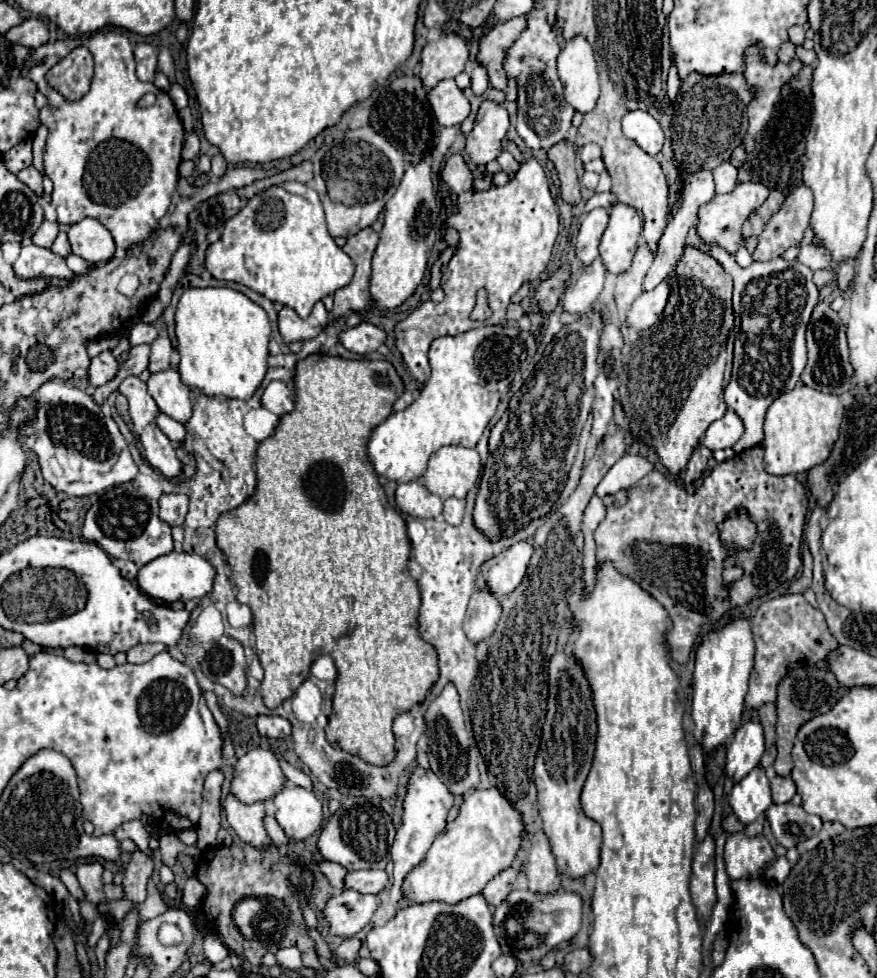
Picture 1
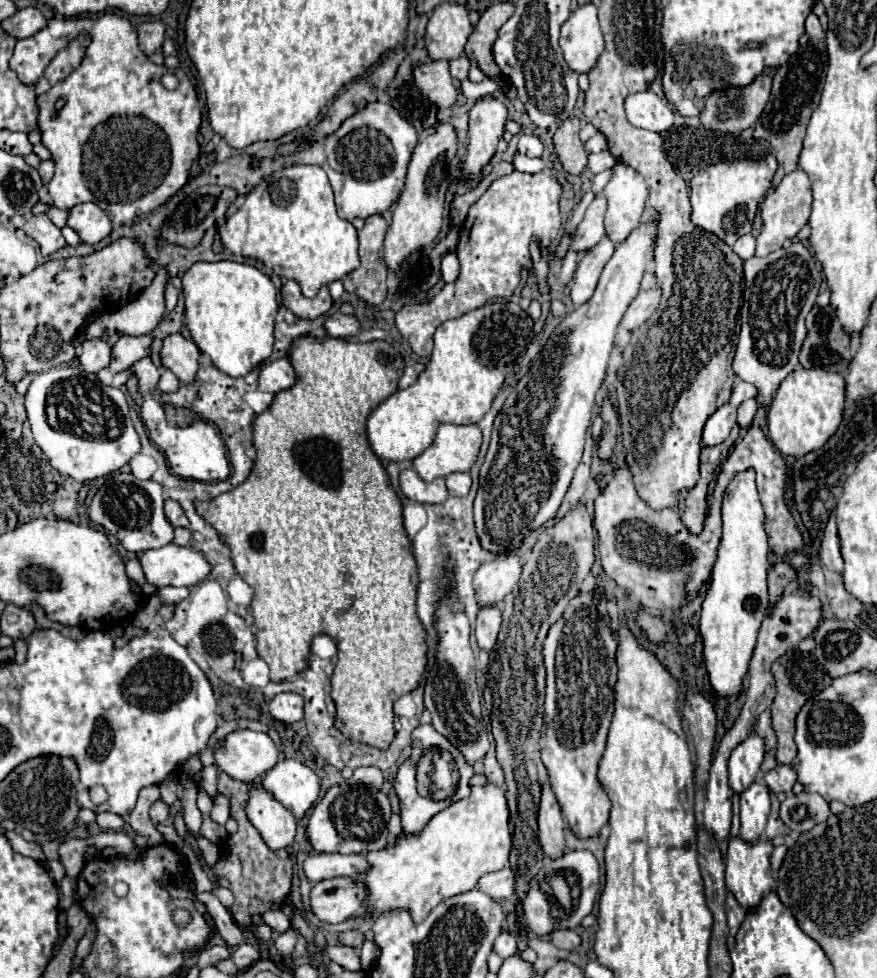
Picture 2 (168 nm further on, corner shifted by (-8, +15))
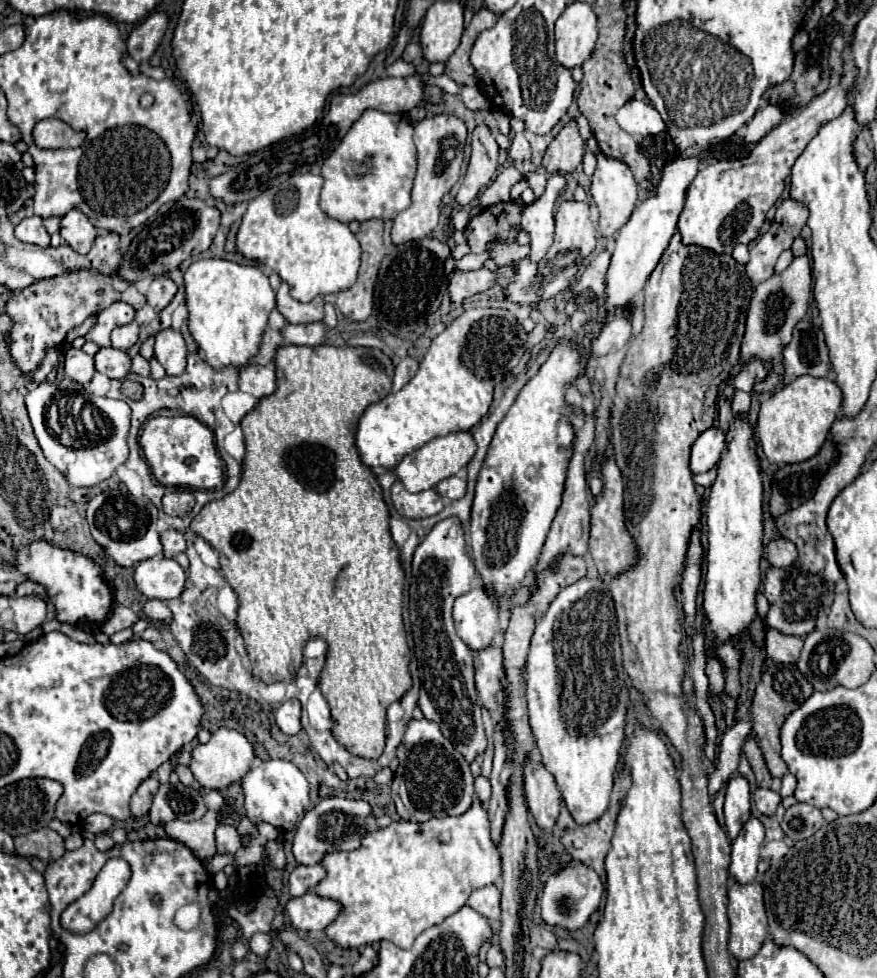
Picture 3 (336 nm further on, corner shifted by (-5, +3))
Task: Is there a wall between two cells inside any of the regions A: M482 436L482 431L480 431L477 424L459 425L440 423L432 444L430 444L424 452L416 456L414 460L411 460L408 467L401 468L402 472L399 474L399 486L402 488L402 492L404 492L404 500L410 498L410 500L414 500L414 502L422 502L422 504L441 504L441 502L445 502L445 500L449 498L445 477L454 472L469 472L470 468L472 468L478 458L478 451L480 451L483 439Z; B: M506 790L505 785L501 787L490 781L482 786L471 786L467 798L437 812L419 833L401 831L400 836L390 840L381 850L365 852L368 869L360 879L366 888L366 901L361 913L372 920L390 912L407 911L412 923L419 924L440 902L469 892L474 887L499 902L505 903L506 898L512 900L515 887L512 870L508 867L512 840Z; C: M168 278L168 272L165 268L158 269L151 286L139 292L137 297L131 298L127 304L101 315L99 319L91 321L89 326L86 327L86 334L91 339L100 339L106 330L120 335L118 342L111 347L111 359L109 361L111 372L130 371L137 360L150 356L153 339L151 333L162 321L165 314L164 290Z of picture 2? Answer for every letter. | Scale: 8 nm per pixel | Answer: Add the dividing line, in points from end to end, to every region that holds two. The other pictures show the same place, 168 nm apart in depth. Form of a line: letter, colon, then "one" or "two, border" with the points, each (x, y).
A: two, border (409, 466), (425, 481), (430, 481), (438, 476), (444, 477)
B: two, border (507, 866), (485, 873), (476, 882), (475, 886)
C: two, border (120, 335), (135, 335), (150, 335)

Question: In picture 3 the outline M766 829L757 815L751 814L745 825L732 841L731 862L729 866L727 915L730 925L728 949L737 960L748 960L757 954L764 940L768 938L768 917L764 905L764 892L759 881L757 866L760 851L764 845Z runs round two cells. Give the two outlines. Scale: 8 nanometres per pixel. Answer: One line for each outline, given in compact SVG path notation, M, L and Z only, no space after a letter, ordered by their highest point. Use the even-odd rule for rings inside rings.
M751 814L735 840L732 841L730 879L747 884L759 878L757 866L765 835L766 829L761 819Z
M730 879L727 896L727 915L730 925L729 953L739 961L748 960L757 954L764 940L769 936L768 917L764 905L762 885L759 879L747 884L741 884L735 879Z

